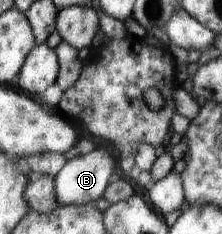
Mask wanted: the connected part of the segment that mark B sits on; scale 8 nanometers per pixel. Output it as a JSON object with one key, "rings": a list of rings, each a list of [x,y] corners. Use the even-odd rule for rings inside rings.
{"rings":[[[105,146],[93,153],[75,158],[56,177],[57,193],[63,206],[80,206],[105,198],[119,162]]]}

